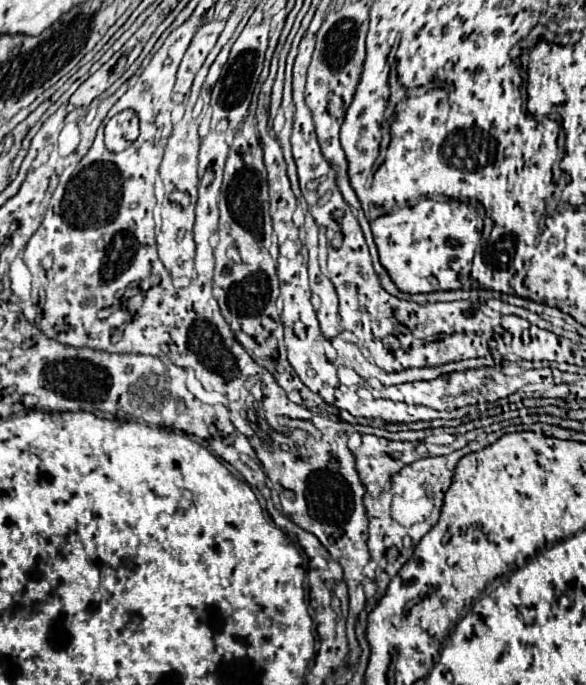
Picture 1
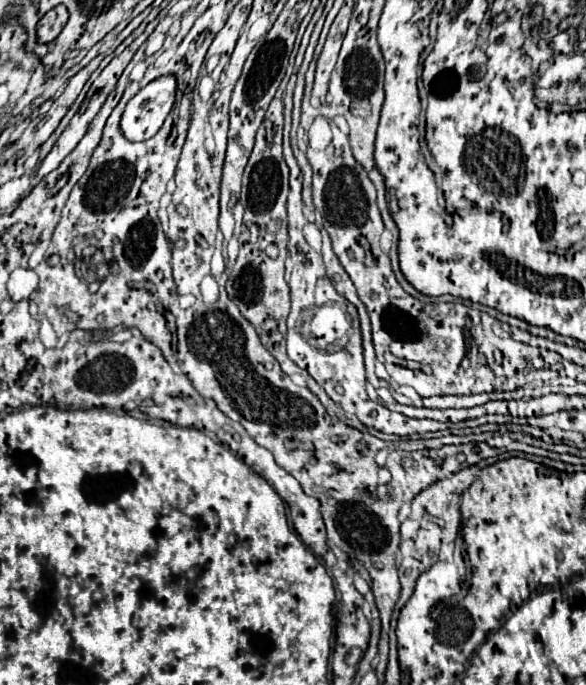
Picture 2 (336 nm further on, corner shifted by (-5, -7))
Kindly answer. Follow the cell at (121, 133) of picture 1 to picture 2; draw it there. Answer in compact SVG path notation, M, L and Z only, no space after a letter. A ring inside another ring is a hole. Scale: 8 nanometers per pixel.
M163 75L145 85L125 107L121 117L123 135L129 141L151 139L163 125L175 103L175 75Z

